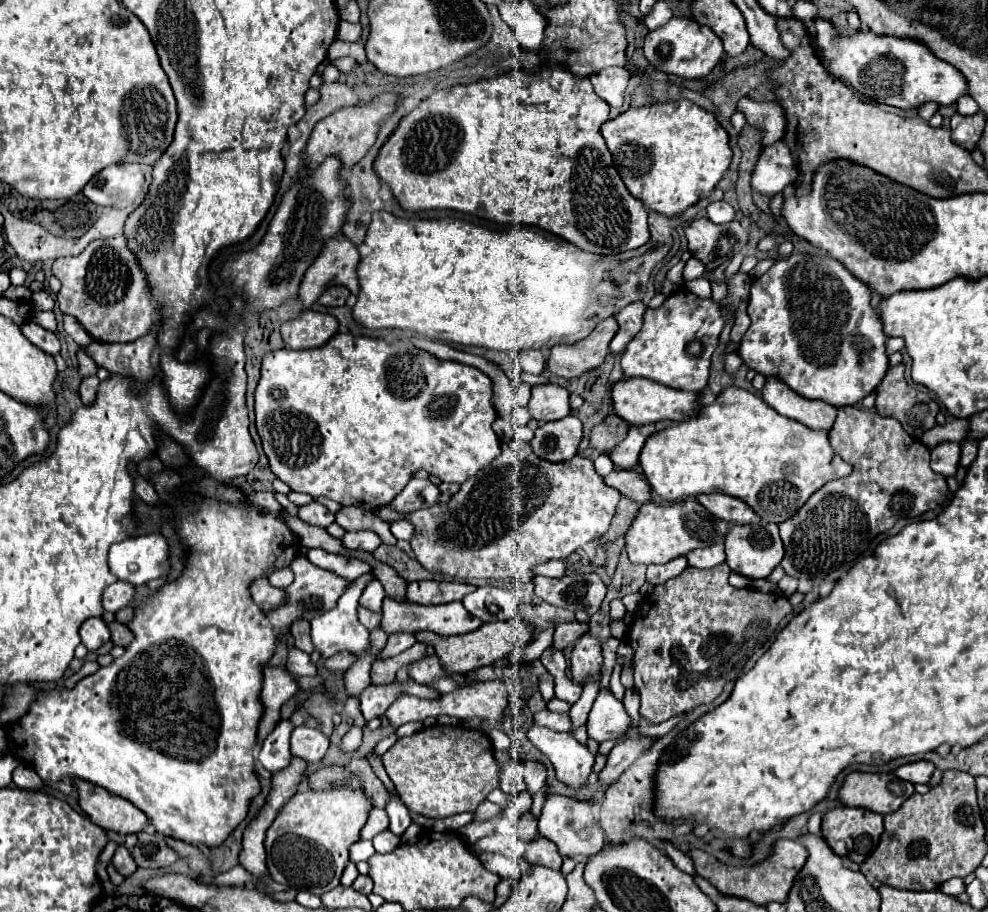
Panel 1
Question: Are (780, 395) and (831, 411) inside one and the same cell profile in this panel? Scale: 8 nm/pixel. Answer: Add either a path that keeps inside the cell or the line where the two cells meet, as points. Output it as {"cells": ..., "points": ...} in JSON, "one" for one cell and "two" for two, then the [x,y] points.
{"cells":"one","points":[[804,414]]}

